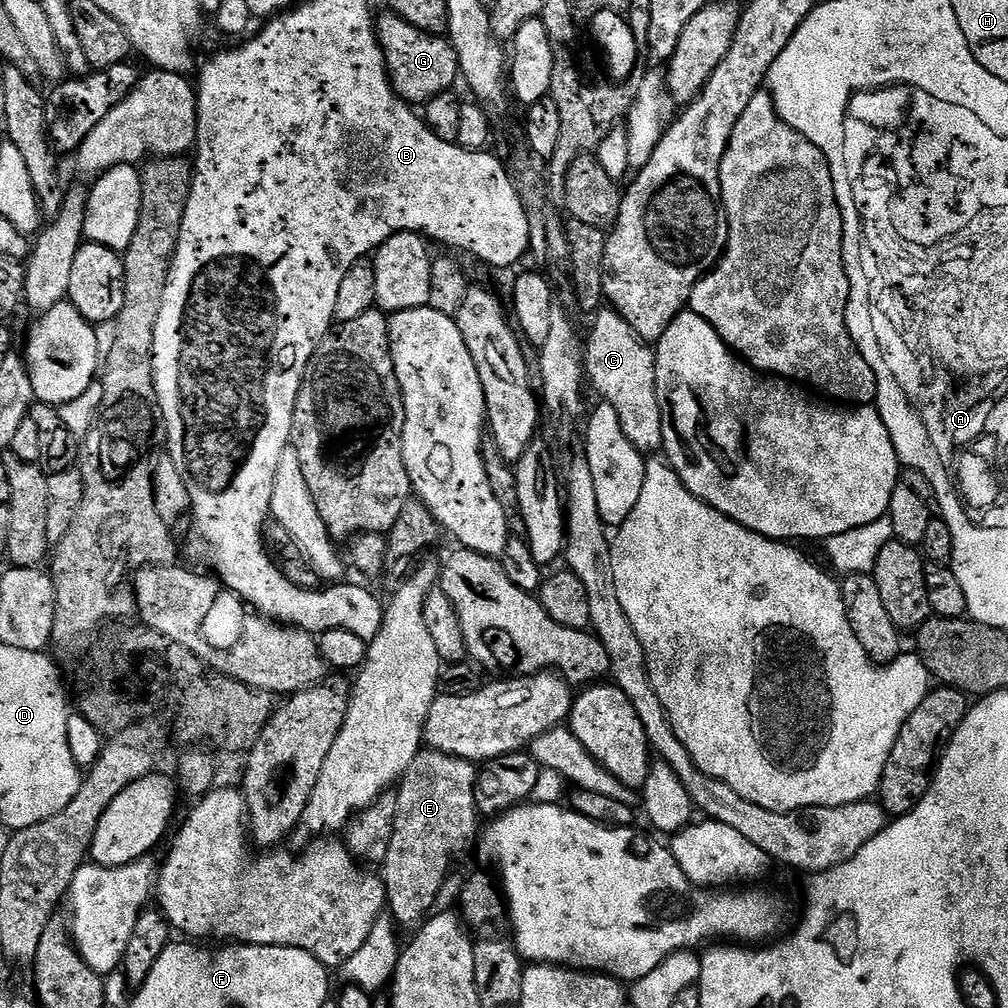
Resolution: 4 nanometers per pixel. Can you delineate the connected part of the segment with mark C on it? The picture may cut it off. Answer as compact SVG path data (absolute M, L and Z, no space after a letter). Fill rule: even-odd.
M605 310L605 312L600 312L596 316L596 321L592 324L592 329L588 332L588 342L586 338L586 347L582 352L582 361L584 366L584 371L586 373L587 383L592 384L592 388L601 397L599 398L603 403L610 405L614 411L618 414L620 419L620 429L626 434L626 438L629 442L636 447L642 454L648 454L651 448L659 449L664 442L664 435L662 434L662 418L660 417L660 407L658 406L658 394L656 393L656 353L645 341L641 340L637 336L636 332L633 331L632 327L622 319L616 312L611 310Z

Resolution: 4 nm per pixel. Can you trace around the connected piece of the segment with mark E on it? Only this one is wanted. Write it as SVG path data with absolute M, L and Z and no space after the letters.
M421 750L399 779L400 793L394 797L396 821L392 827L386 858L382 862L386 908L397 925L419 925L433 911L437 903L436 896L449 879L448 867L451 866L452 859L467 846L472 835L477 835L478 811L474 796L477 773L477 769L469 761L459 760L457 756L448 756L445 752L435 750Z

